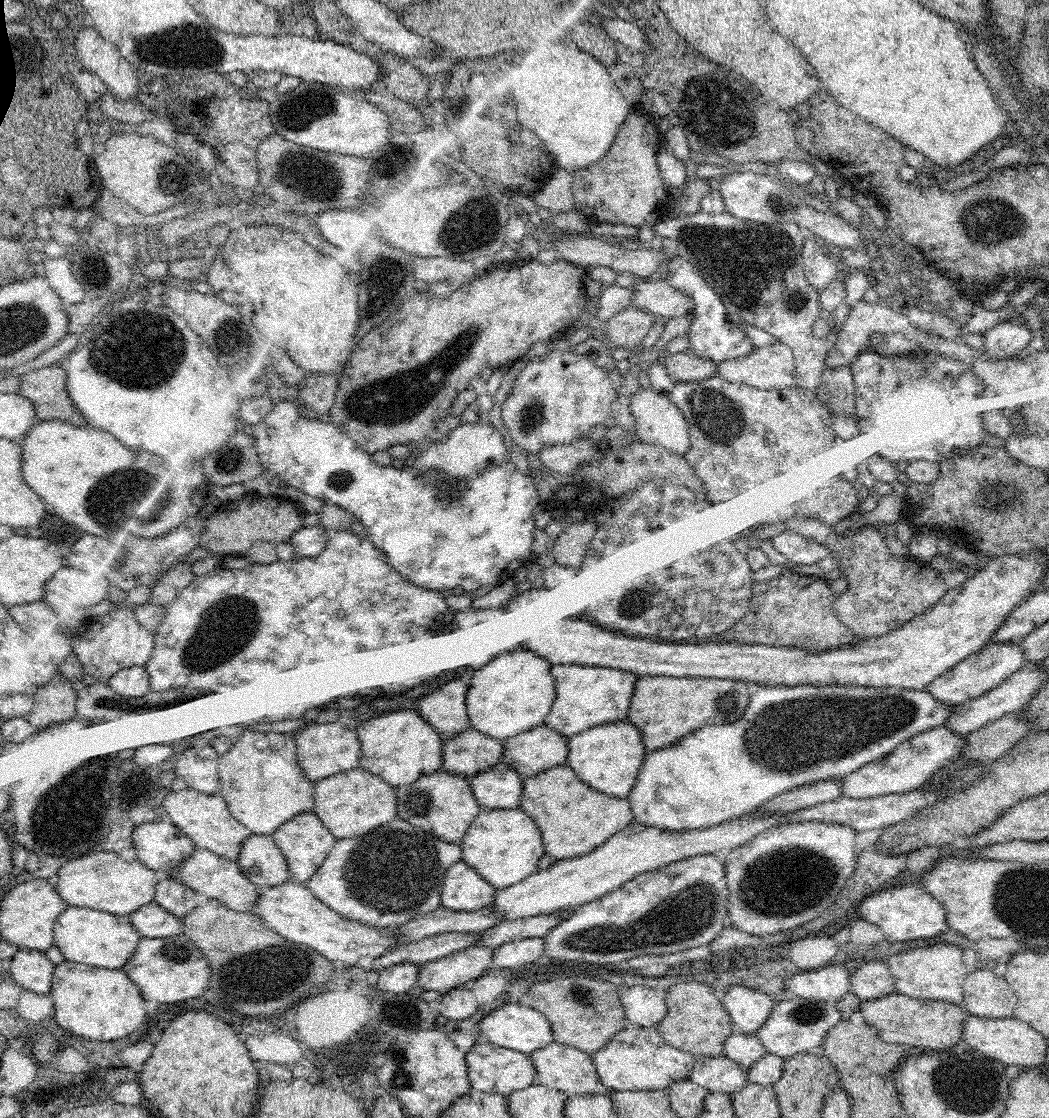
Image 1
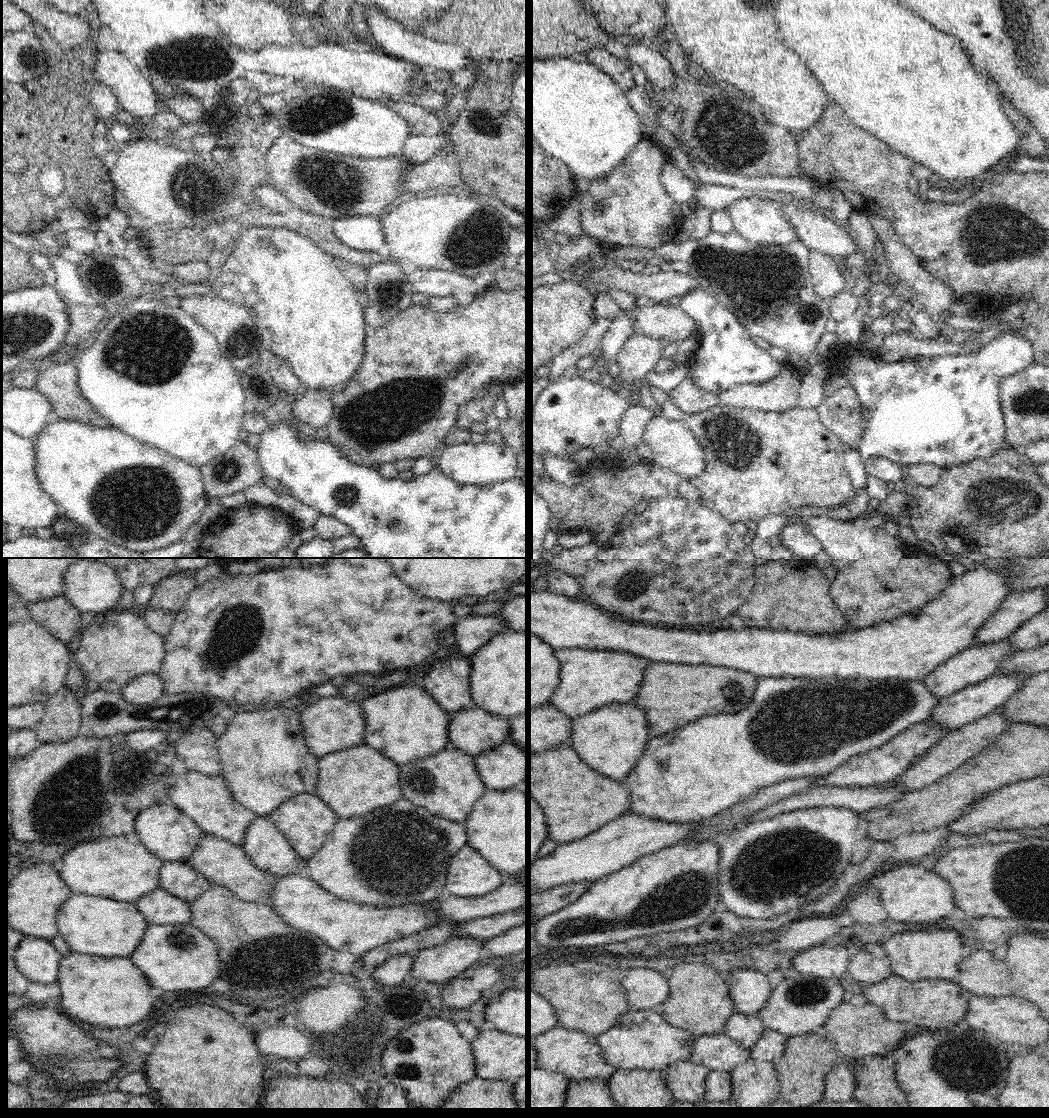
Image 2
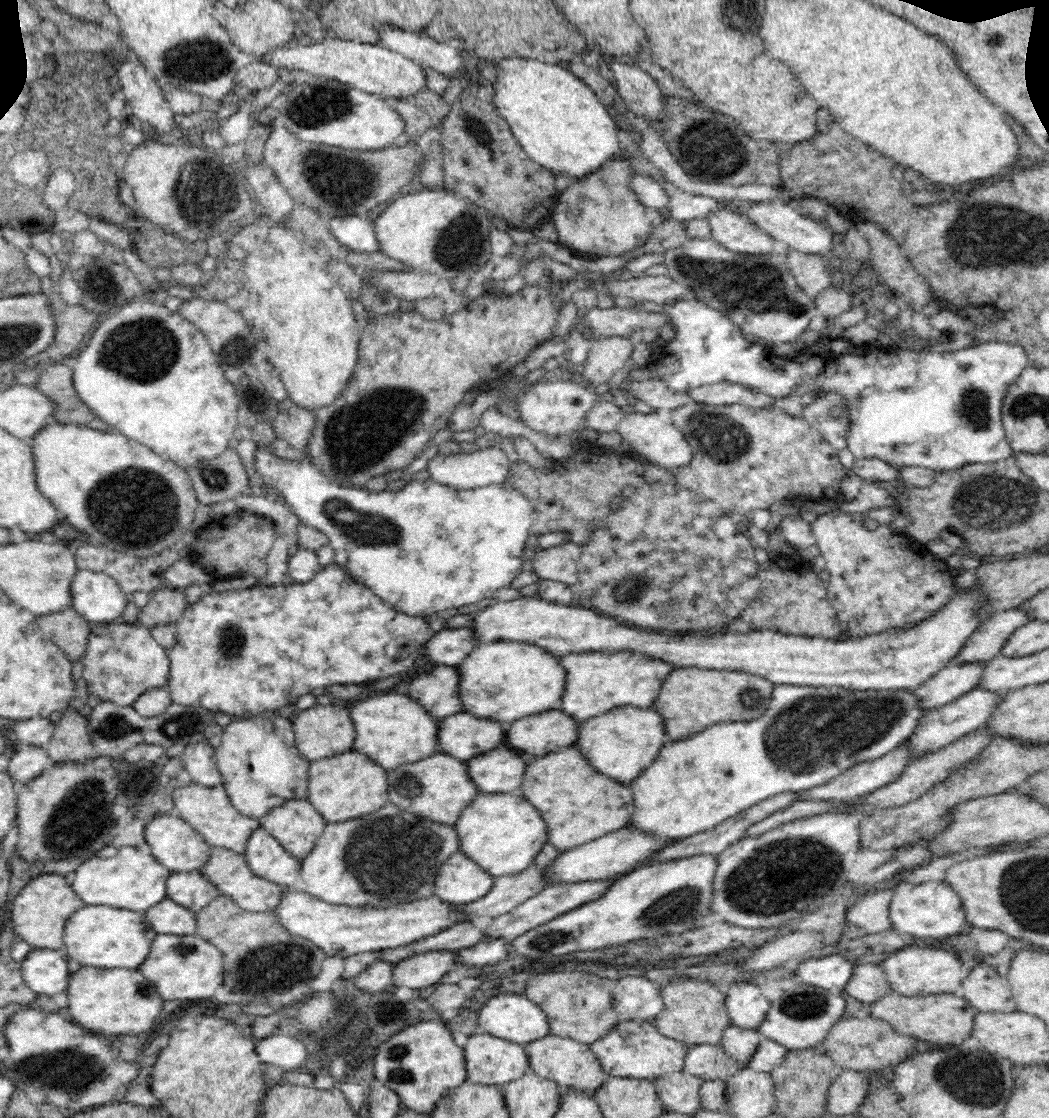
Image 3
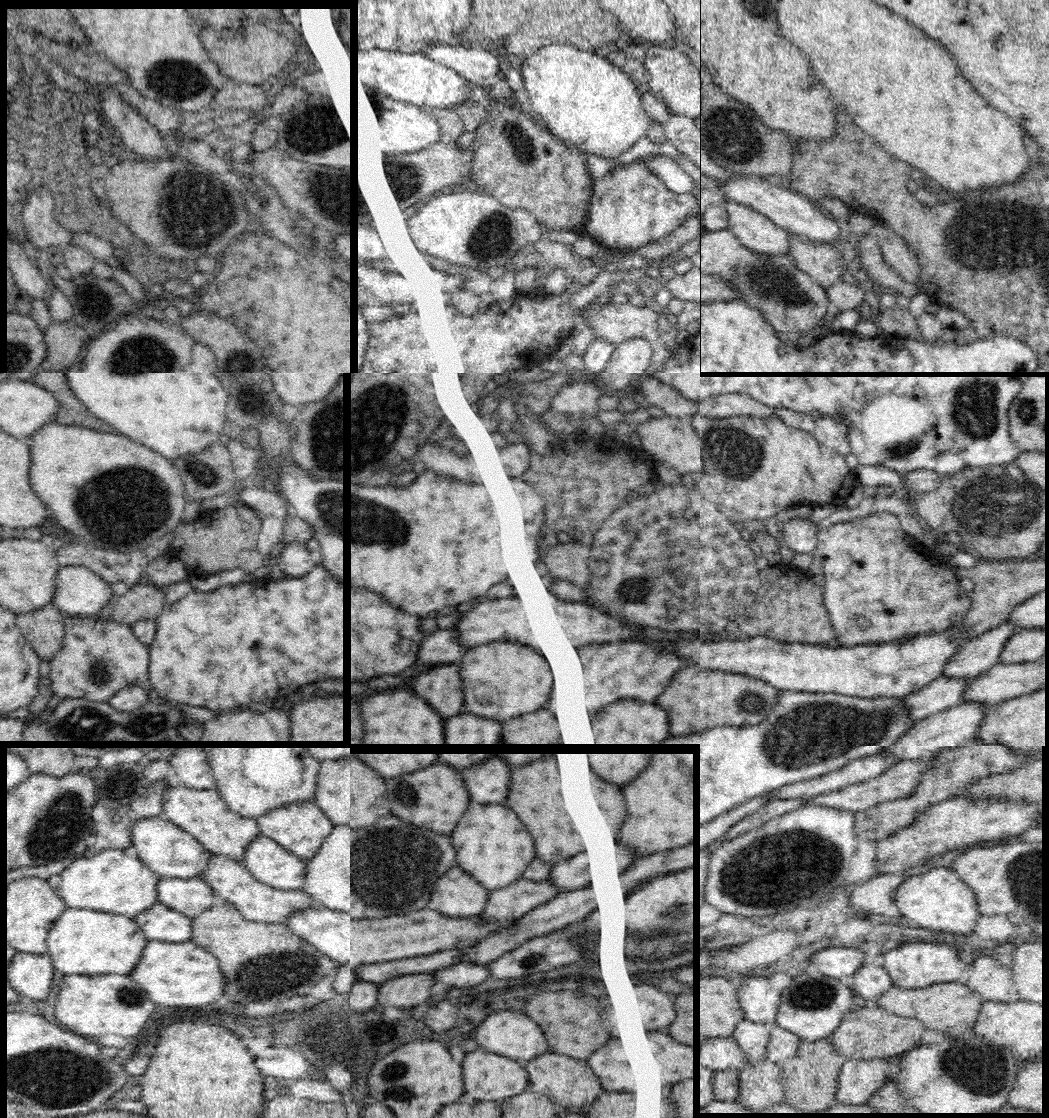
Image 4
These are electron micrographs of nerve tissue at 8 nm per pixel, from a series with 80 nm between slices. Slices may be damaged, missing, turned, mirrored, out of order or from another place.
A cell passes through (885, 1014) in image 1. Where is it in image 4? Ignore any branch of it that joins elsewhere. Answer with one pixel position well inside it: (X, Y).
(950, 1007)

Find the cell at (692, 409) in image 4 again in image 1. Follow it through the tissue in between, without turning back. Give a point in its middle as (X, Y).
(688, 367)

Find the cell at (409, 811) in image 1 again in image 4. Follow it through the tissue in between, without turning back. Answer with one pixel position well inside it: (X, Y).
(436, 799)

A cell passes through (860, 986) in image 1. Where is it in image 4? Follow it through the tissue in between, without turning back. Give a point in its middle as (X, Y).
(872, 982)

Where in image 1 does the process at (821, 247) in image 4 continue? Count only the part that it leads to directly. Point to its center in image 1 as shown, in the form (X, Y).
(820, 271)

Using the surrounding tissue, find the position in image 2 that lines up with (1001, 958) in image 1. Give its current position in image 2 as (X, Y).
(998, 937)

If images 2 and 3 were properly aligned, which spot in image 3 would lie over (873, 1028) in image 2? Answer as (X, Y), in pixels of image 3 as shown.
(871, 1041)

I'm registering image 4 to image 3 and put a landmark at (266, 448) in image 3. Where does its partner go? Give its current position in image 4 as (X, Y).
(256, 441)

